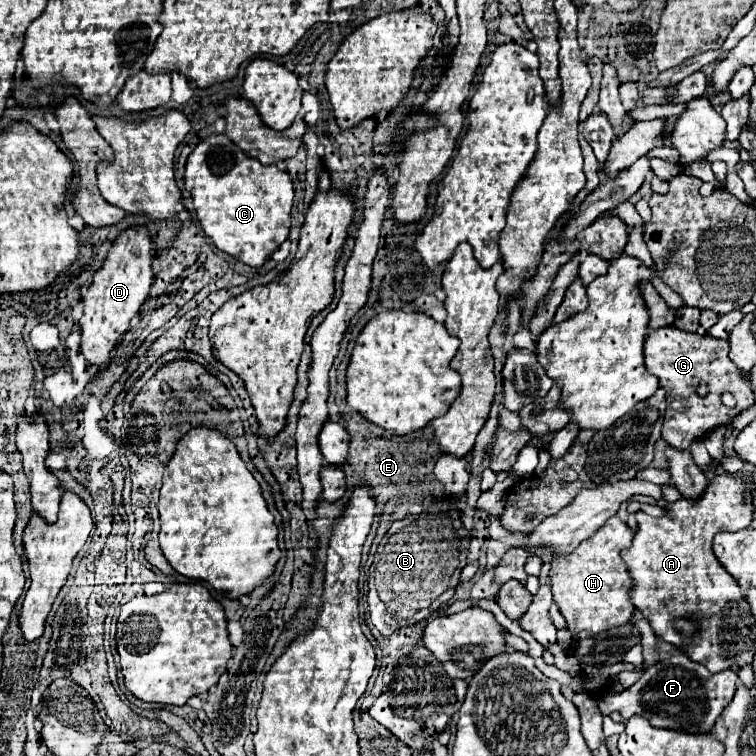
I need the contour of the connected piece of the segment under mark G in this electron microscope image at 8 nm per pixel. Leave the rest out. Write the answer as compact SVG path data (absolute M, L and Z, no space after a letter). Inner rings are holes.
M662 327L648 329L644 341L644 357L646 369L660 379L660 385L666 389L666 415L662 427L662 439L676 447L688 449L694 439L704 437L718 425L726 425L740 411L754 403L754 393L750 389L750 381L738 373L738 367L728 357L728 341L714 339L710 335L698 335L680 331L678 327ZM698 385L708 385L708 395L700 397L696 393ZM732 393L736 399L734 407L726 407L722 403L722 395Z

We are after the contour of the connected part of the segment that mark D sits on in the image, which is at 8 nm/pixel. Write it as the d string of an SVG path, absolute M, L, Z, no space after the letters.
M130 227L118 235L118 241L114 241L114 245L110 247L102 269L94 273L94 281L86 289L82 299L84 315L80 319L80 351L90 365L98 365L100 369L104 369L110 363L112 351L118 343L118 335L130 327L130 319L140 311L144 299L148 297L154 281L152 247L154 241L148 227Z

